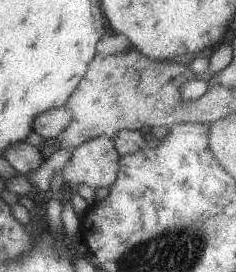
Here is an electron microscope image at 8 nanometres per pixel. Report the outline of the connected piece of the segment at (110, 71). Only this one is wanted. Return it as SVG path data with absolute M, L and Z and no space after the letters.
M133 48L121 55L103 55L97 53L89 63L89 69L69 101L65 109L71 111L69 127L59 135L59 149L75 149L85 141L107 135L114 139L117 131L140 130L143 127L165 125L170 128L177 124L173 121L173 113L177 108L188 103L181 99L181 85L191 79L200 79L187 66L169 60L149 59Z

